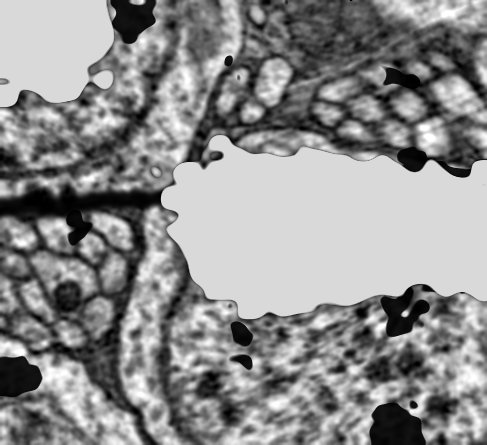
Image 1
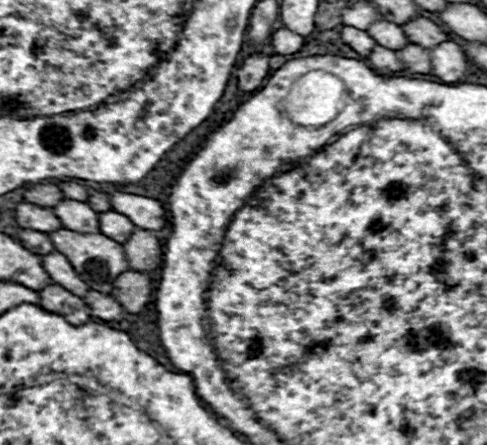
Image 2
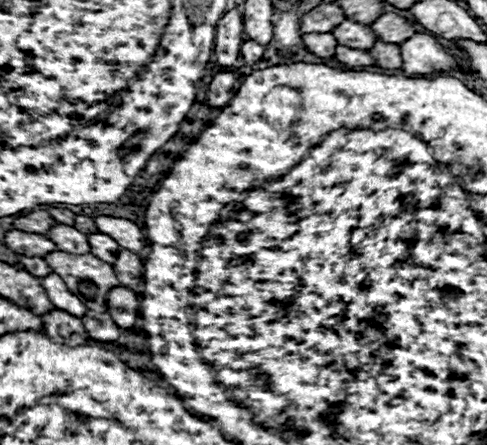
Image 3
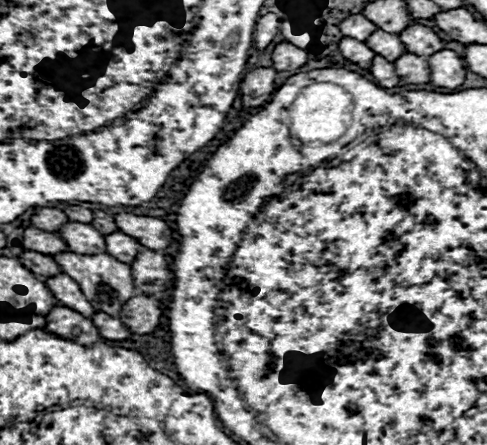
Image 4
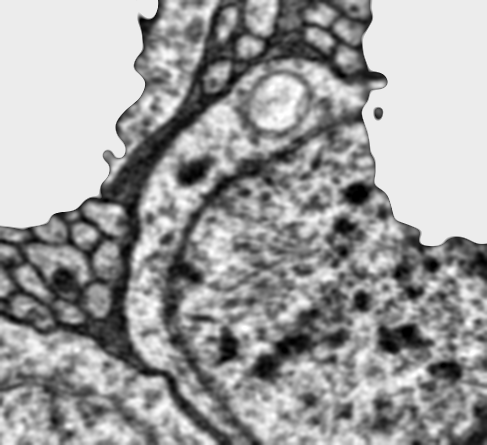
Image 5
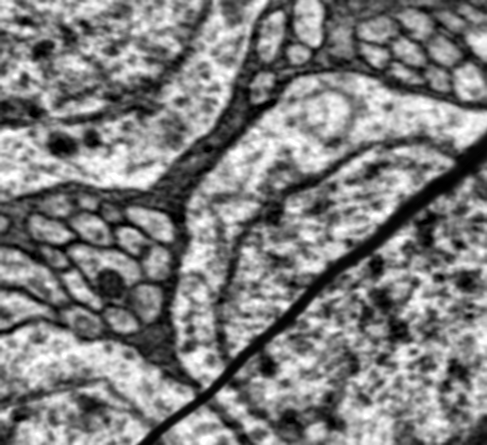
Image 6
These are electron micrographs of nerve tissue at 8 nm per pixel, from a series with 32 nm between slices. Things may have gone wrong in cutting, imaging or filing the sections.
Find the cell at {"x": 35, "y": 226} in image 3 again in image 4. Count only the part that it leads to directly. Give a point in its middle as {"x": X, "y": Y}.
{"x": 51, "y": 219}

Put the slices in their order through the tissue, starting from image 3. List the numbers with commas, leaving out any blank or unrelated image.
3, 6, 1, 2, 5, 4

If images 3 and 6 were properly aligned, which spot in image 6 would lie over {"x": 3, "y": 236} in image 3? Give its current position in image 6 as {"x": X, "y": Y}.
{"x": 26, "y": 220}

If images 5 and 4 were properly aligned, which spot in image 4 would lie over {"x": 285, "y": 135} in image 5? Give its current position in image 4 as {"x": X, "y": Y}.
{"x": 331, "y": 142}

